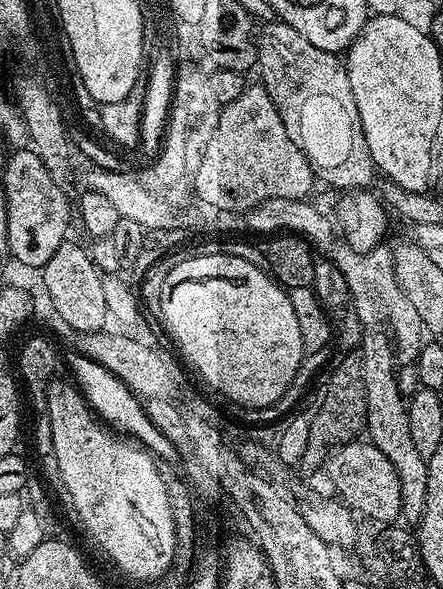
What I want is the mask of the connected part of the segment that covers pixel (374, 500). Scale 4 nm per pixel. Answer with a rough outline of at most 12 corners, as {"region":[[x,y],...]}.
{"region":[[350,442],[326,470],[355,515],[399,521],[400,476],[373,442]]}

